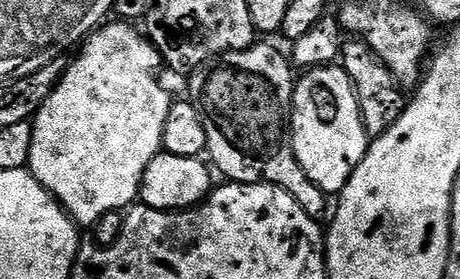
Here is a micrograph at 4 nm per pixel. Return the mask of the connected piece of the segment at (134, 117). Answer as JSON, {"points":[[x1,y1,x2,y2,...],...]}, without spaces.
{"points":[[102,23,80,45,73,65,62,71,61,80,31,121,29,173,57,199,78,226,93,224,108,212,120,213,138,199,147,166,163,151,163,126,167,126,171,103,168,90,161,85,161,53,141,32,133,29,136,27,132,23,109,23]]}

